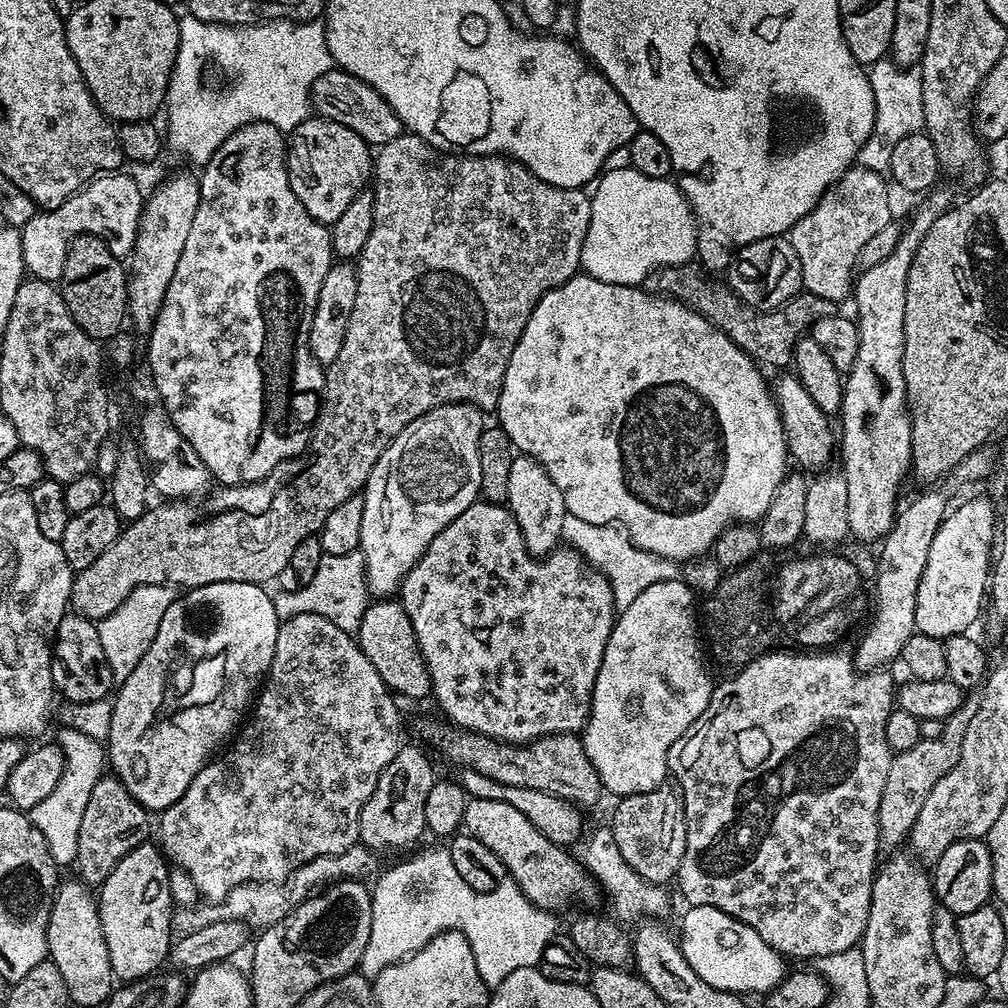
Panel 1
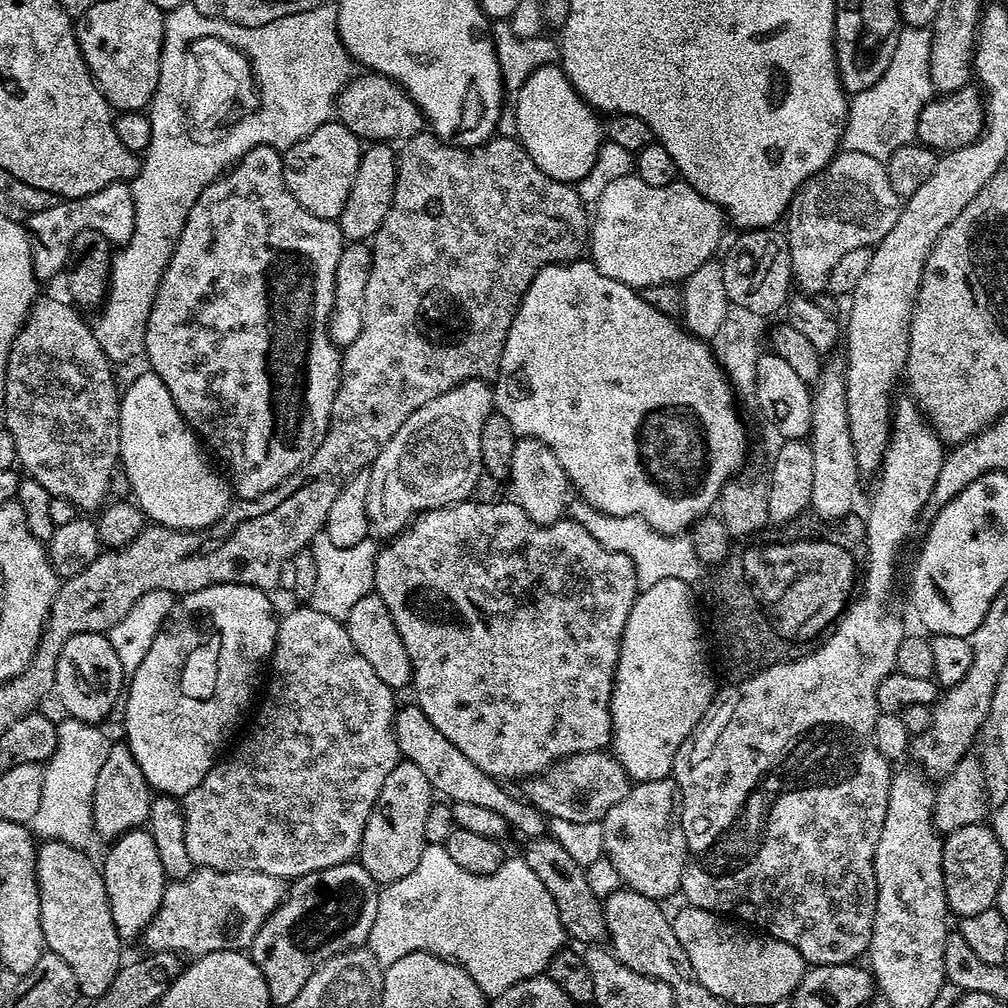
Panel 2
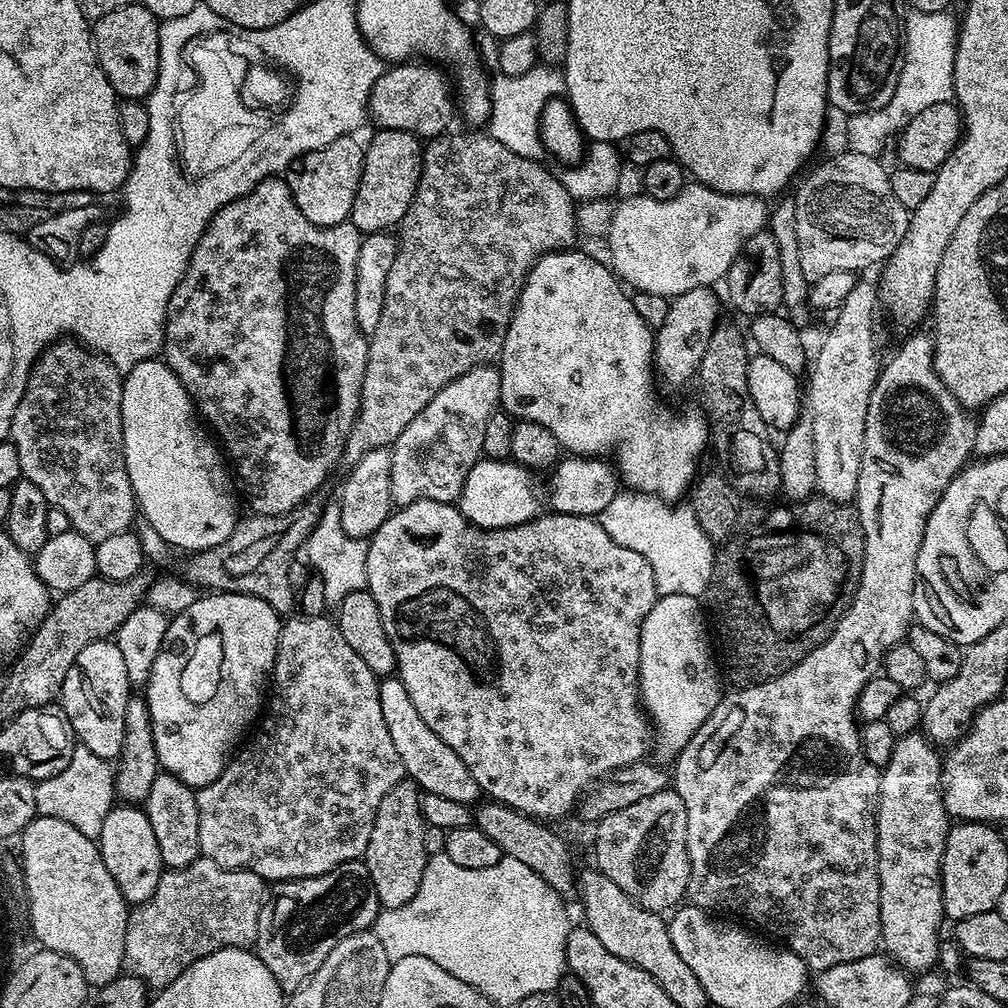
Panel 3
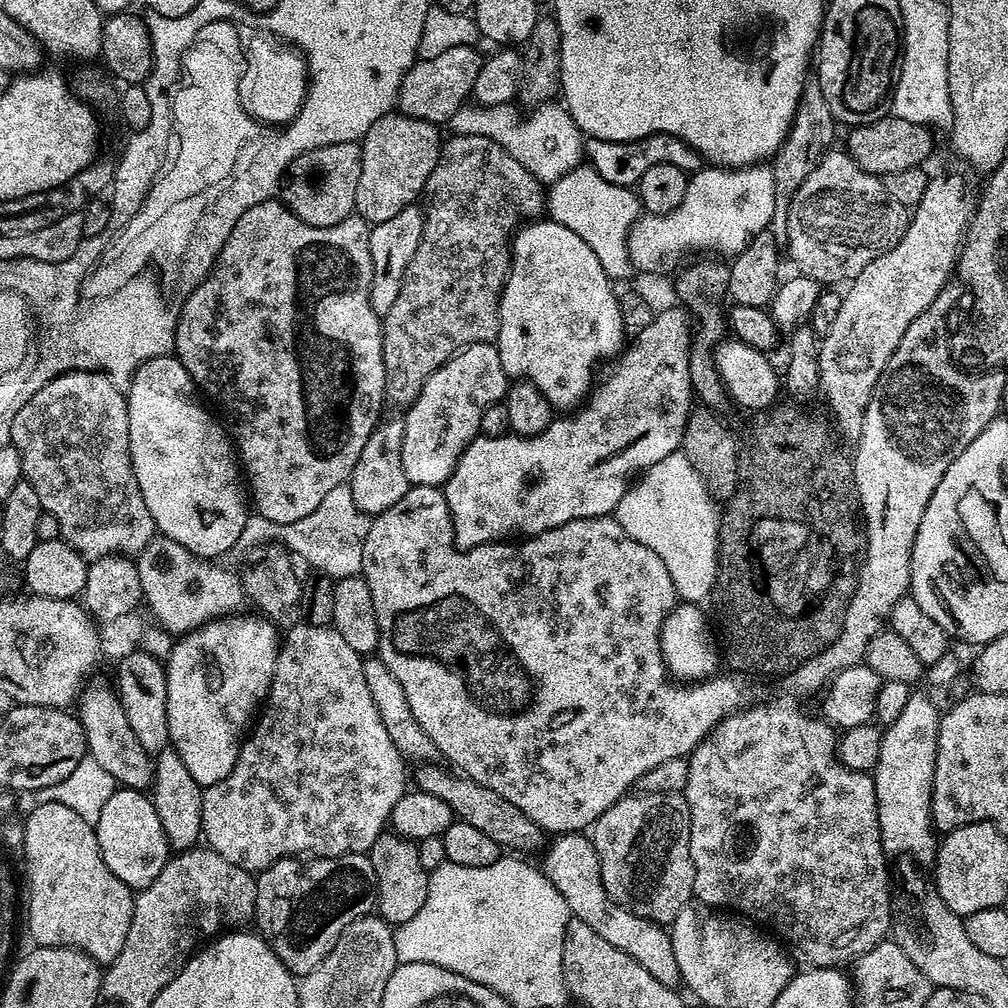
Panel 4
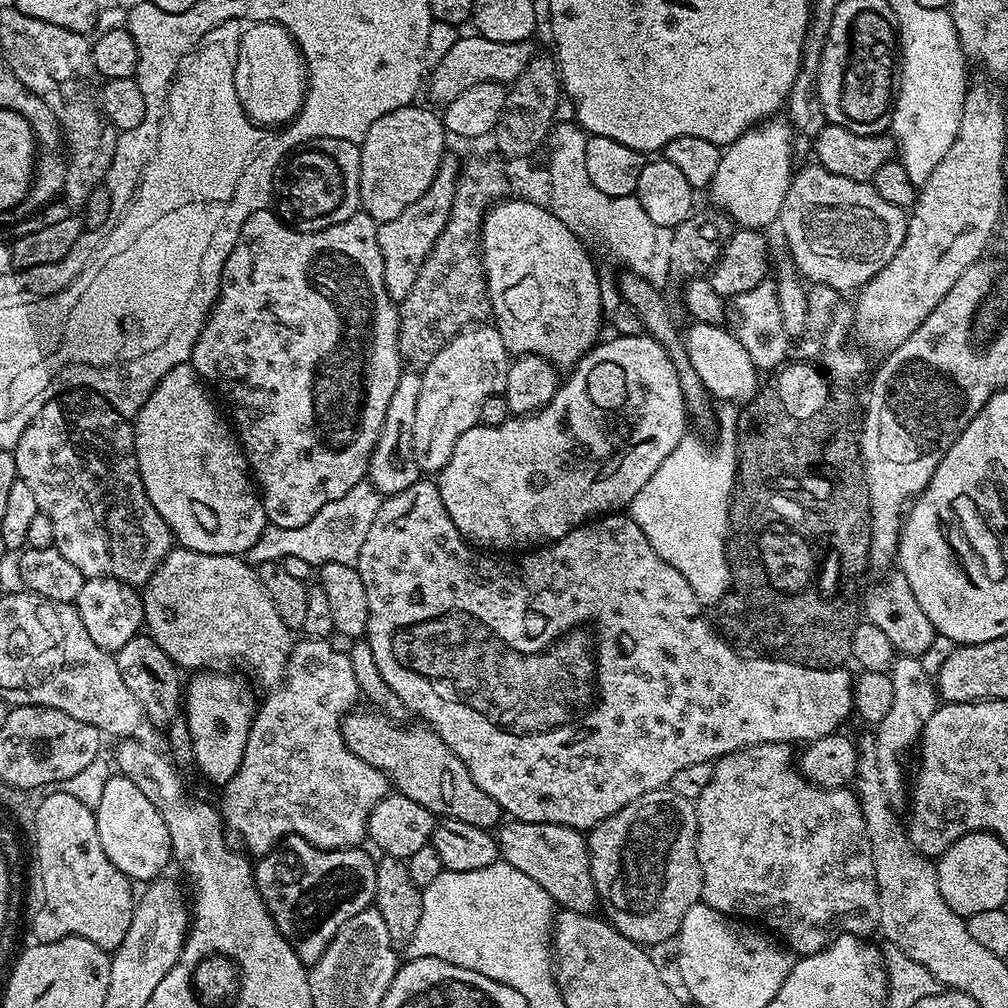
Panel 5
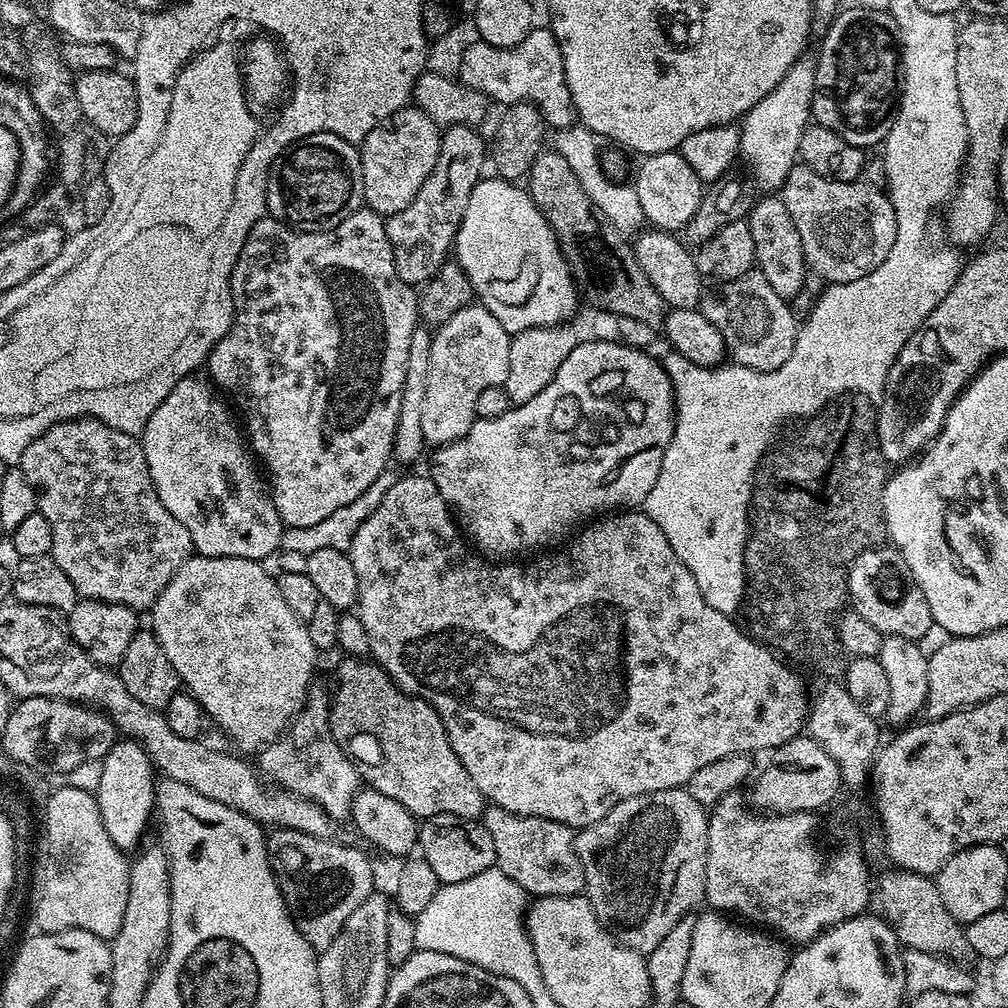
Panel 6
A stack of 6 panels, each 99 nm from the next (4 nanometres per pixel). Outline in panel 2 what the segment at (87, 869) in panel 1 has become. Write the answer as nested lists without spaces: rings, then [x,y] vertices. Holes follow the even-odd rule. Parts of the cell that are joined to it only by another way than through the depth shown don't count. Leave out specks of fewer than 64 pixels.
[[[113,743],[110,754],[106,754],[106,762],[98,774],[98,782],[94,786],[92,809],[96,836],[105,842],[111,842],[136,828],[144,828],[148,823],[153,795],[152,787],[146,782],[138,762],[134,762],[134,754],[130,754],[127,743]]]

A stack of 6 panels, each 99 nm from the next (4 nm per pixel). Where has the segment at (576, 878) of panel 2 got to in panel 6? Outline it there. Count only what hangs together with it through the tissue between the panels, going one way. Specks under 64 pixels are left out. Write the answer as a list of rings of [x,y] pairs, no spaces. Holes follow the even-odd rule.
[[[349,656],[341,661],[336,668],[336,689],[330,692],[330,730],[360,769],[363,783],[402,802],[417,818],[454,814],[480,820],[485,798],[454,754],[434,706],[409,696],[371,659]]]

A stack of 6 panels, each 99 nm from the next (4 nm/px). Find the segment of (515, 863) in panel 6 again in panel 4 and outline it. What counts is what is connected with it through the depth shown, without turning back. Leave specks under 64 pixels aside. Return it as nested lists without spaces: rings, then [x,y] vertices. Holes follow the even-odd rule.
[[[566,832],[555,837],[556,840],[543,849],[544,864],[542,871],[550,882],[554,882],[554,890],[566,898],[569,913],[575,919],[586,922],[594,934],[606,938],[610,946],[618,946],[622,954],[630,954],[638,966],[642,966],[662,986],[676,988],[681,983],[678,970],[678,958],[674,958],[674,946],[669,929],[663,924],[656,924],[641,916],[635,916],[628,908],[624,908],[617,900],[610,898],[600,880],[600,863],[598,850],[594,850],[591,839],[579,832]]]

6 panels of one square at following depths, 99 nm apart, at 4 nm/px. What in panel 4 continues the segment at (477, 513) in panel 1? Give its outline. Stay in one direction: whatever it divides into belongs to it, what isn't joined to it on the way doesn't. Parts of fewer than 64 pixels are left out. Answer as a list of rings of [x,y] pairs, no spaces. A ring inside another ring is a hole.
[[[417,484],[409,487],[401,500],[390,506],[390,510],[372,520],[362,550],[362,562],[362,575],[370,586],[370,598],[374,598],[374,614],[378,614],[379,658],[386,662],[390,674],[398,678],[402,690],[406,690],[406,702],[410,702],[410,714],[414,714],[418,726],[430,734],[430,742],[438,746],[441,757],[445,761],[448,759],[447,763],[453,769],[518,806],[518,810],[522,810],[522,814],[543,828],[545,833],[583,833],[591,829],[597,818],[606,814],[606,810],[610,810],[610,806],[623,796],[629,795],[647,772],[662,762],[670,762],[672,758],[691,756],[692,751],[722,721],[749,703],[744,684],[740,681],[743,679],[732,674],[715,674],[705,680],[684,683],[670,678],[660,649],[660,631],[664,620],[678,604],[674,582],[670,582],[670,573],[662,558],[658,558],[654,550],[642,546],[642,542],[634,542],[634,538],[622,530],[615,515],[571,520],[566,522],[566,526],[554,526],[554,530],[546,530],[519,542],[480,544],[476,548],[462,549],[456,546],[443,491],[439,487]]]

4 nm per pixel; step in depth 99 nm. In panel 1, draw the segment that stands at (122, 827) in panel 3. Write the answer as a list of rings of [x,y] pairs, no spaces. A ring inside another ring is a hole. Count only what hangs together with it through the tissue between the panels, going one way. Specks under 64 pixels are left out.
[[[155,843],[140,844],[130,850],[130,854],[110,870],[110,878],[99,885],[102,934],[106,934],[106,950],[110,950],[113,977],[121,981],[143,980],[165,967],[174,939],[169,867],[169,861]]]

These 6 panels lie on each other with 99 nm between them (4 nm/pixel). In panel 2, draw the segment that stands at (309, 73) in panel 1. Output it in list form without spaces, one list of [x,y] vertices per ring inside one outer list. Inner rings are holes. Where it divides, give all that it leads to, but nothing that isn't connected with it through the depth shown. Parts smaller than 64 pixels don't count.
[[[326,2],[314,10],[306,10],[298,14],[290,14],[286,18],[278,18],[269,24],[262,26],[242,26],[231,24],[218,18],[210,18],[202,14],[194,6],[173,8],[164,18],[164,49],[160,55],[160,73],[158,74],[158,86],[152,95],[152,102],[146,111],[150,118],[150,146],[142,154],[140,171],[132,177],[130,187],[134,198],[134,234],[128,239],[112,257],[112,274],[108,285],[108,295],[104,297],[102,307],[99,309],[94,331],[102,350],[112,361],[113,365],[120,366],[127,360],[138,357],[144,351],[144,339],[146,338],[146,322],[150,318],[152,303],[156,297],[156,291],[160,285],[160,279],[164,277],[165,270],[172,258],[172,252],[180,240],[190,210],[206,186],[213,184],[216,179],[223,176],[237,160],[241,160],[250,150],[254,150],[260,144],[269,144],[277,150],[287,150],[297,144],[302,138],[314,134],[323,124],[333,119],[336,111],[336,100],[340,92],[348,85],[354,75],[354,61],[352,55],[346,50],[342,38],[338,34],[338,14],[336,4]],[[196,36],[222,36],[222,40],[234,42],[234,48],[246,48],[254,62],[256,70],[262,80],[264,90],[264,108],[256,120],[248,120],[246,124],[240,124],[226,142],[220,144],[220,148],[192,148],[188,144],[186,132],[180,132],[178,118],[172,114],[172,96],[178,92],[178,76],[180,76],[180,54],[182,46],[196,38]]]

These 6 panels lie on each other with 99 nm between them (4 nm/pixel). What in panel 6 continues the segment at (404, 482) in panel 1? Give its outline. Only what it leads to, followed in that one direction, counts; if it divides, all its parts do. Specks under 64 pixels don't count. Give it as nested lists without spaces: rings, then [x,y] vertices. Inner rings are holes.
[[[469,306],[458,310],[445,324],[435,329],[430,346],[430,374],[426,378],[426,398],[422,398],[422,438],[425,445],[443,446],[462,438],[475,422],[474,402],[482,390],[502,386],[510,374],[510,346],[512,336],[483,306]]]

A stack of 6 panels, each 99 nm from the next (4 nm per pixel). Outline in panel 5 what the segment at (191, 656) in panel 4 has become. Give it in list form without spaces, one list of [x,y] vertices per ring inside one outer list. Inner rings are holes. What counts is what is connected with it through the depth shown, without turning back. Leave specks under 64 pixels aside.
[[[224,670],[197,671],[189,684],[187,681],[182,696],[182,712],[190,726],[195,767],[200,767],[201,774],[217,786],[228,784],[238,774],[254,715],[251,690],[238,677],[226,673]]]

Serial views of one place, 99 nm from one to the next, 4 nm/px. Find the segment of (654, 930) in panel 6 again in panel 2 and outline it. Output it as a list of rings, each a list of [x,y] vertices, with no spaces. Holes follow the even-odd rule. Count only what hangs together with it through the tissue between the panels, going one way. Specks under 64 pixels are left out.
[[[671,779],[633,783],[626,798],[604,815],[602,823],[605,834],[603,855],[627,887],[657,902],[664,902],[667,896],[680,892],[690,853],[680,821],[678,789]]]

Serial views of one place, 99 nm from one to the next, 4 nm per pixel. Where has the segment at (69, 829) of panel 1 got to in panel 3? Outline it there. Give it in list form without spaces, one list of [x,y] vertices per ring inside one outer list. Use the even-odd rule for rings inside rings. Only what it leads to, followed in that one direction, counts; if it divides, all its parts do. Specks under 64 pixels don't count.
[[[77,746],[64,770],[58,770],[58,774],[36,784],[34,802],[39,815],[62,818],[62,822],[70,822],[74,830],[96,838],[102,830],[102,822],[106,822],[106,814],[114,806],[115,796],[116,780],[113,765],[98,758],[94,750]]]

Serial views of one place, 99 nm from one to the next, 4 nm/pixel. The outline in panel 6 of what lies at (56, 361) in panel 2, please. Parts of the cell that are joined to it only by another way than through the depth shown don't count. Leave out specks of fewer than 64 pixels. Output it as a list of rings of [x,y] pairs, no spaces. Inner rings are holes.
[[[81,416],[79,420],[63,420],[50,425],[38,438],[34,438],[34,442],[30,442],[30,446],[26,446],[26,450],[19,458],[18,467],[22,470],[22,474],[26,474],[26,478],[30,478],[30,486],[34,486],[36,491],[36,507],[44,515],[46,522],[50,522],[52,560],[58,562],[58,566],[62,566],[62,570],[70,578],[70,582],[74,582],[77,597],[121,604],[137,610],[151,609],[152,603],[156,601],[158,594],[162,594],[162,590],[168,585],[170,578],[174,578],[176,571],[188,561],[189,556],[193,555],[190,530],[186,530],[186,526],[182,526],[182,522],[178,522],[178,518],[174,518],[174,514],[170,514],[170,510],[166,510],[166,506],[162,506],[162,502],[154,490],[154,482],[150,478],[150,466],[146,466],[143,443],[137,437],[126,434],[122,430],[114,430],[106,422],[96,419],[94,416]]]

